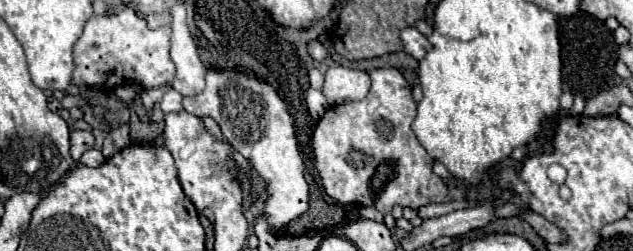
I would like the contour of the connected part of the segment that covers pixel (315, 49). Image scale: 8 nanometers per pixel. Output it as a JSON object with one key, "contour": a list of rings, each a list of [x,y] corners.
{"contour":[[[312,40],[312,42],[308,44],[308,52],[310,52],[310,56],[312,56],[316,62],[322,62],[322,60],[328,56],[328,50],[326,50],[318,40]]]}

